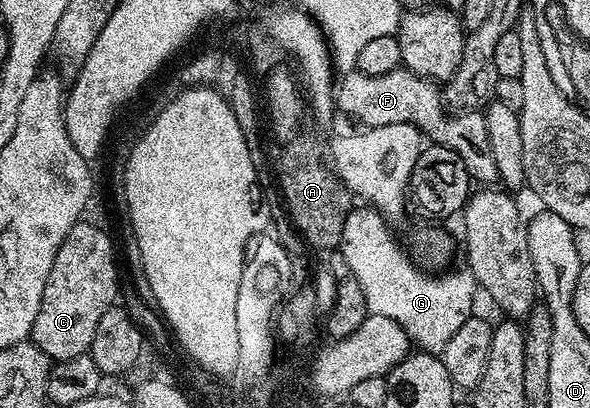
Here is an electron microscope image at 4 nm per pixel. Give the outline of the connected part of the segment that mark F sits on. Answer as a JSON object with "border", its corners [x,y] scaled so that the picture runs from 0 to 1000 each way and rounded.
{"border":[[[675,167],[649,176],[649,186],[625,186],[612,172],[593,172],[576,194],[568,221],[568,260],[592,289],[614,299],[614,311],[702,309],[727,336],[729,350],[764,363],[788,397],[797,439],[808,451],[836,451],[844,444],[839,390],[832,373],[832,343],[825,343],[822,282],[814,270],[763,275],[751,221],[742,203],[714,191],[697,172]]]}

